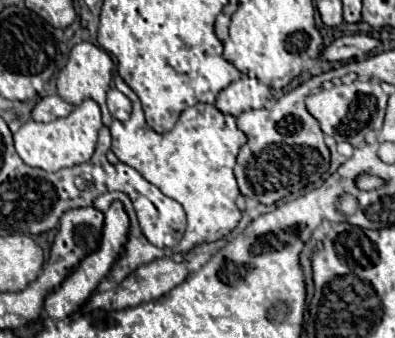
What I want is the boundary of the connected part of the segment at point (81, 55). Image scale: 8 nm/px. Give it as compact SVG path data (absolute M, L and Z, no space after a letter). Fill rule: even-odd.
M81 42L81 44L73 46L73 50L69 54L69 62L65 64L65 68L57 76L57 92L69 104L81 104L87 98L95 100L101 106L103 125L110 127L113 117L109 114L106 99L109 84L111 84L111 72L113 72L111 56L103 48L97 48L97 46L89 44L89 42Z

